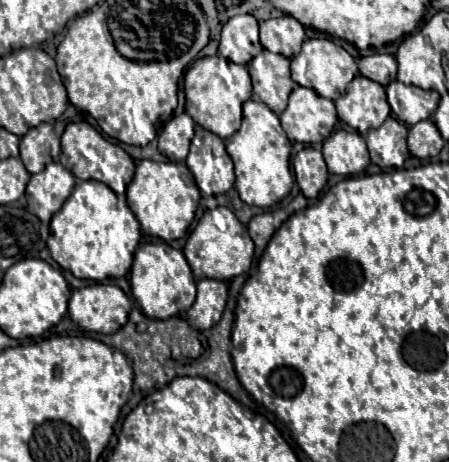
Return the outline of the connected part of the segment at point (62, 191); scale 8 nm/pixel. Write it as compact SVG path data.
M52 162L42 172L30 178L26 188L28 210L42 222L50 222L50 218L62 208L64 200L70 196L72 188L74 174L66 170L60 162Z

